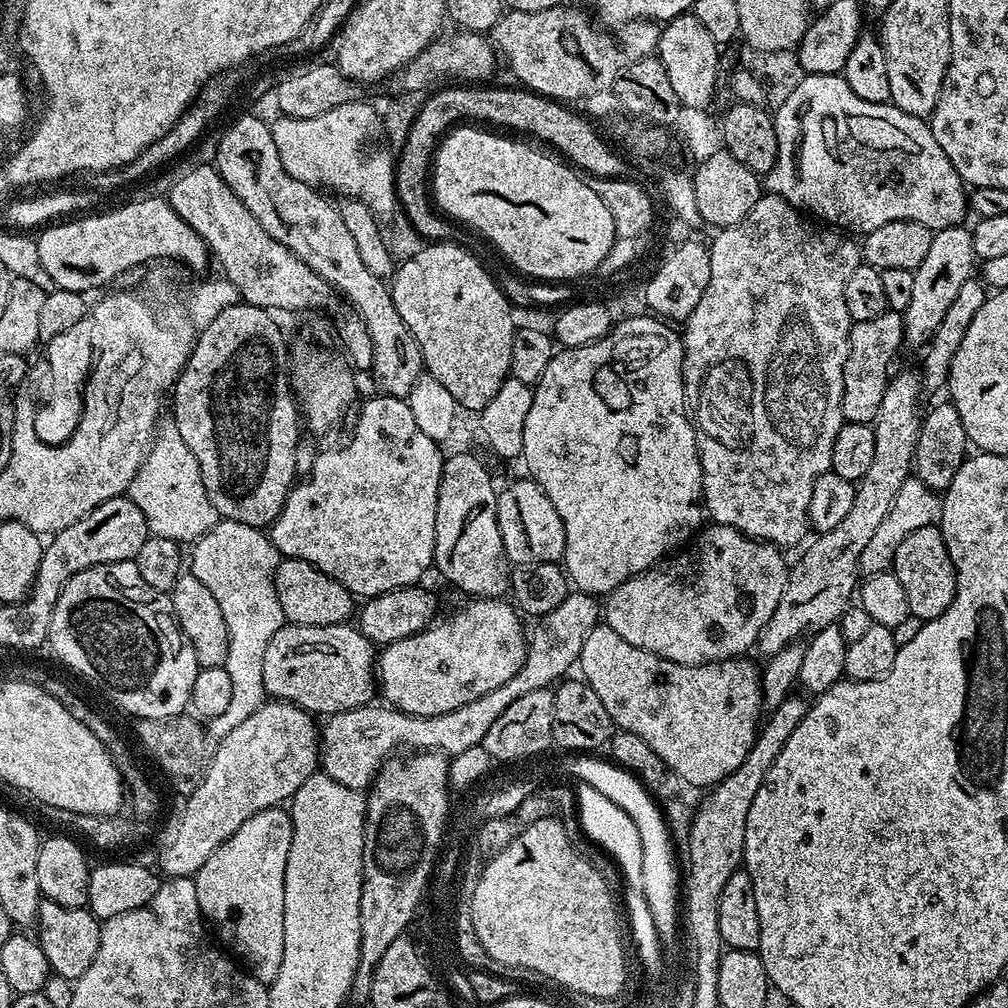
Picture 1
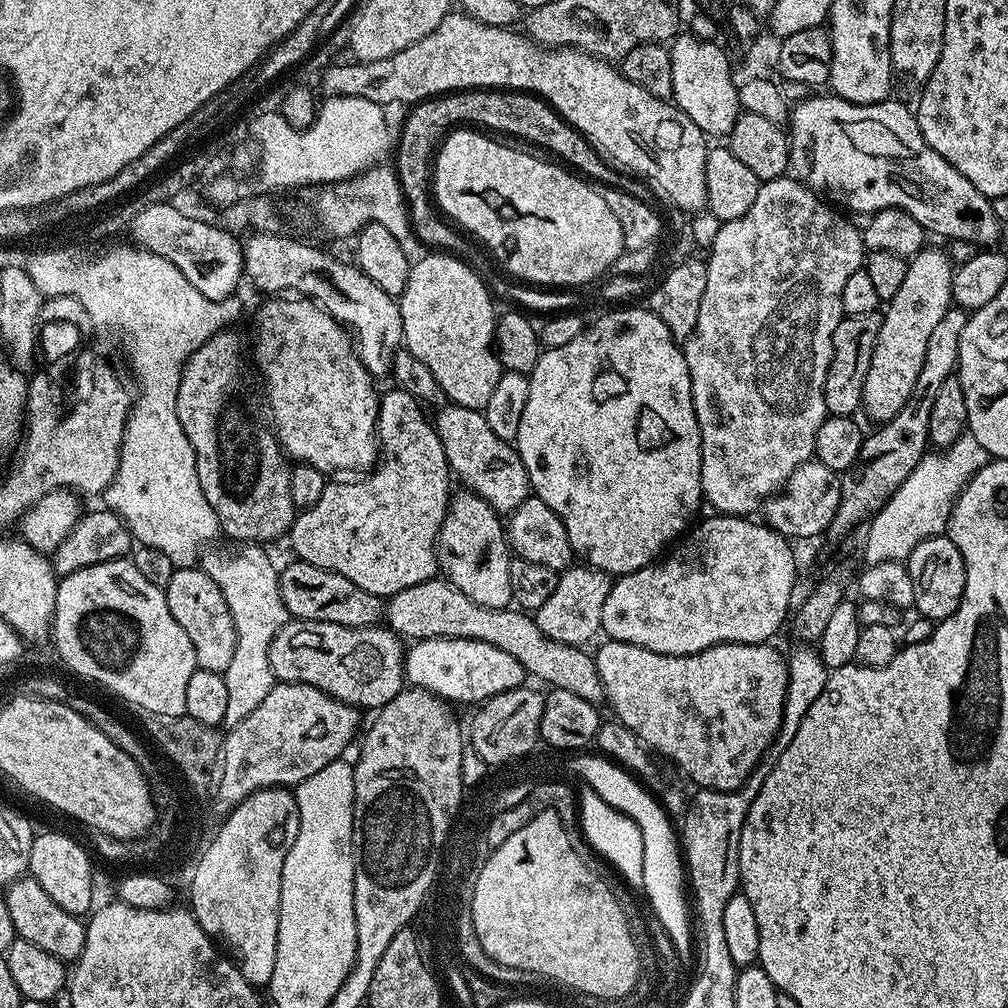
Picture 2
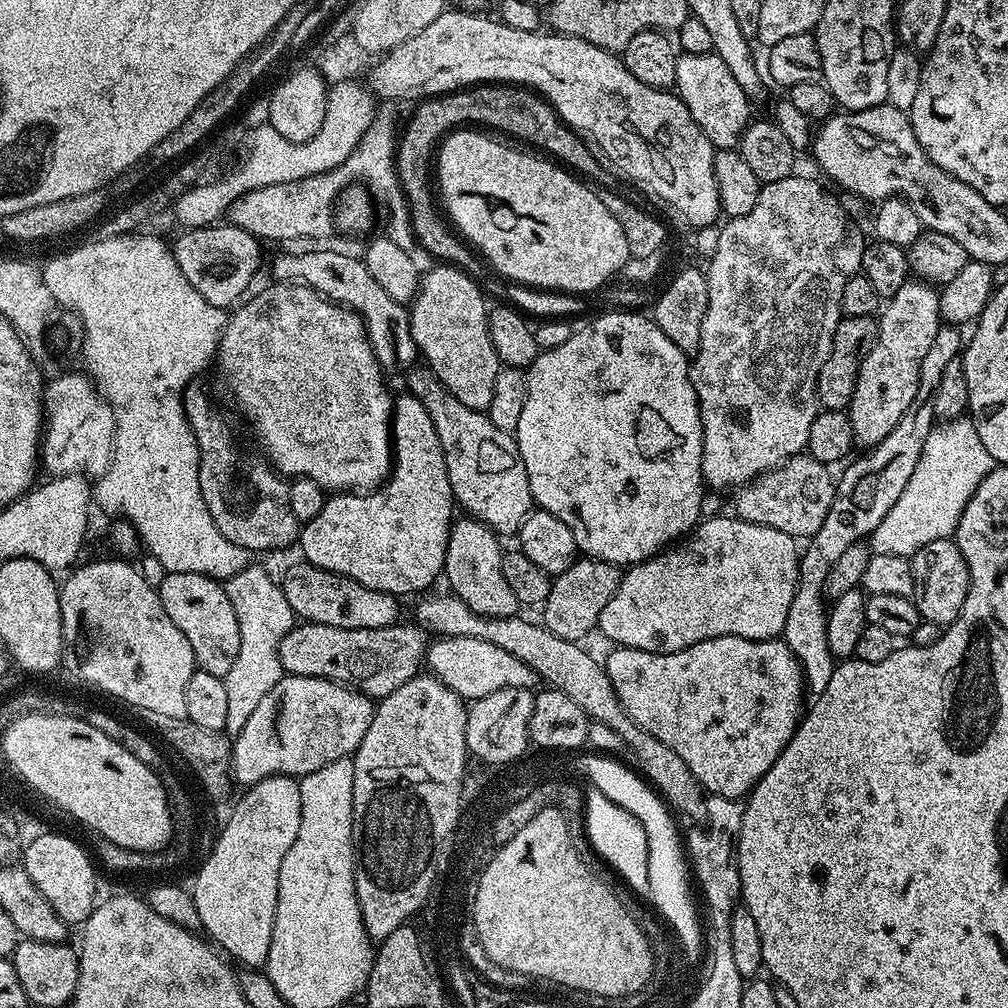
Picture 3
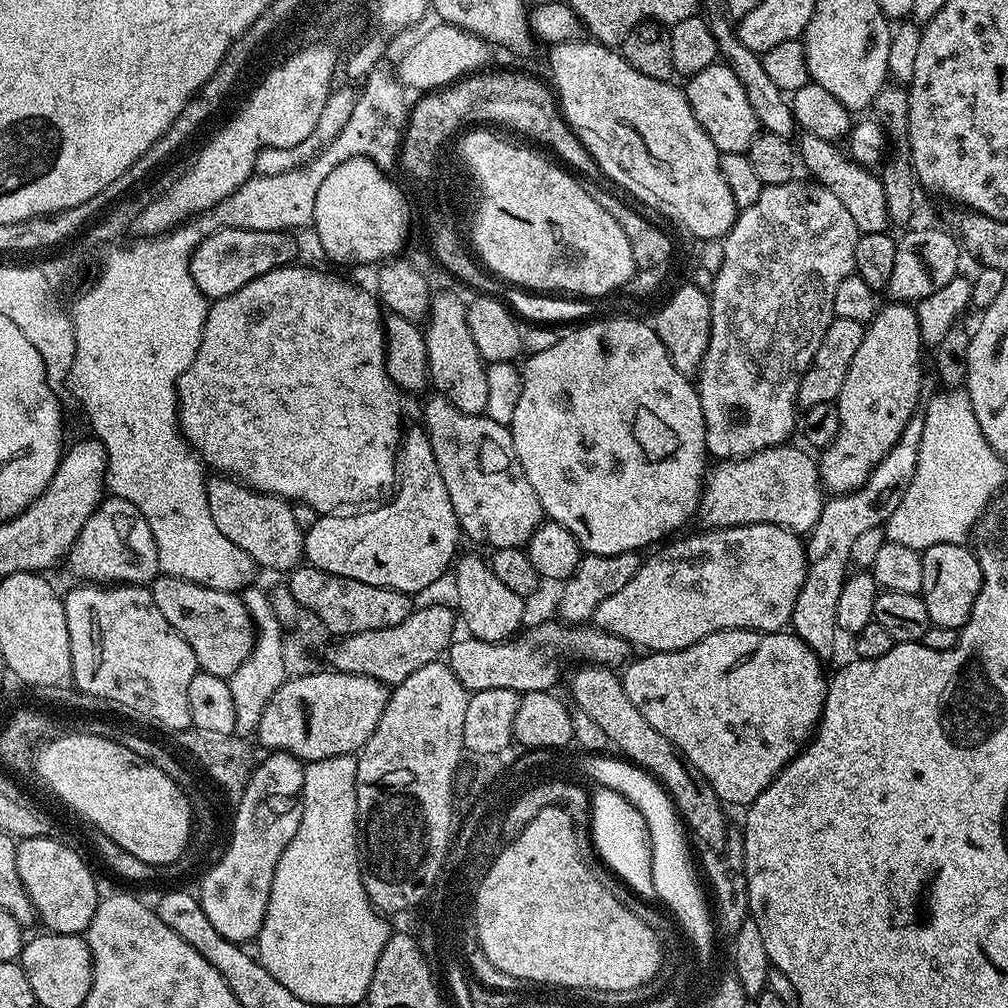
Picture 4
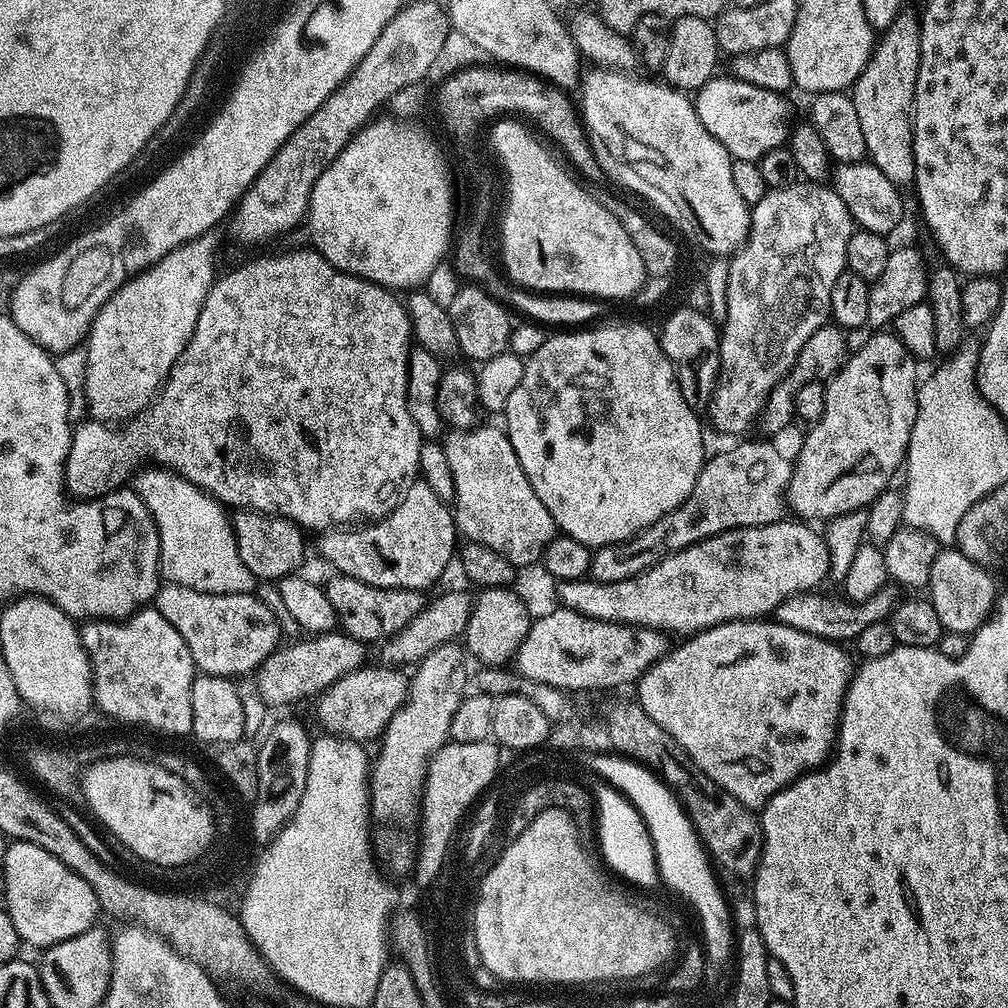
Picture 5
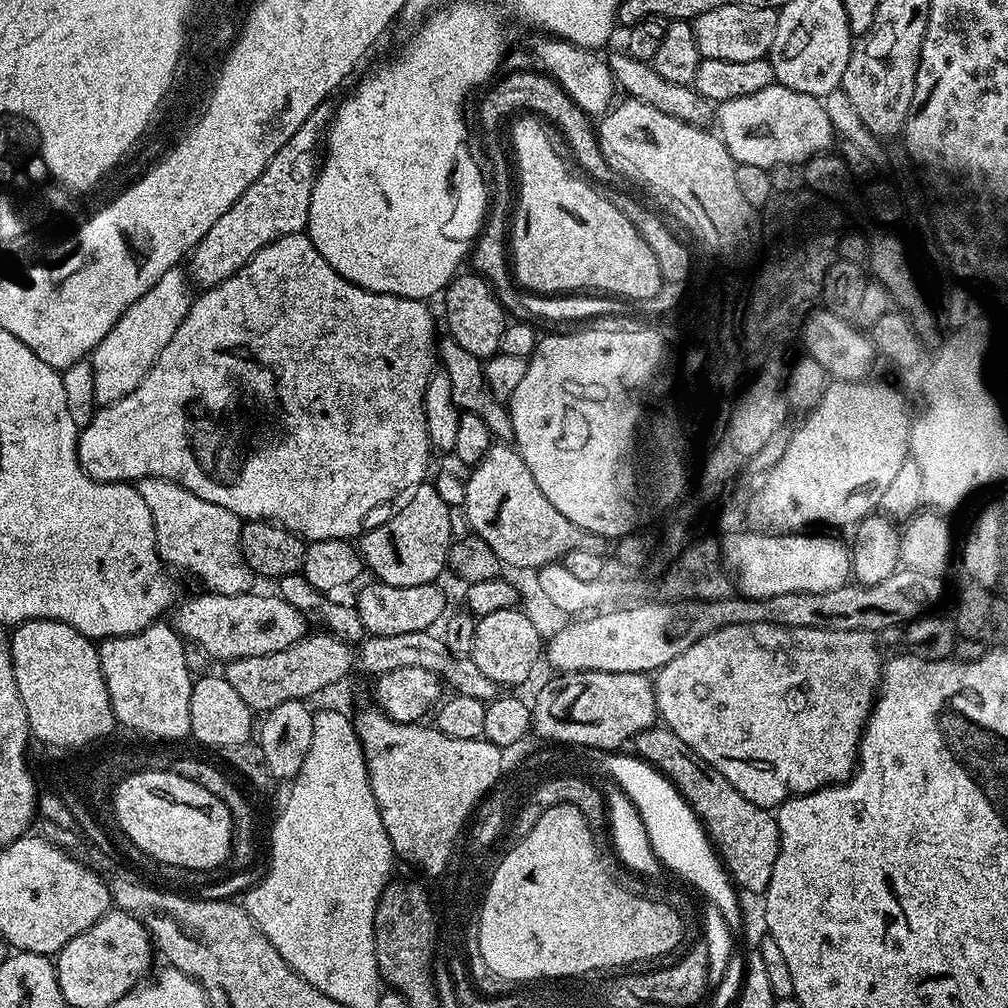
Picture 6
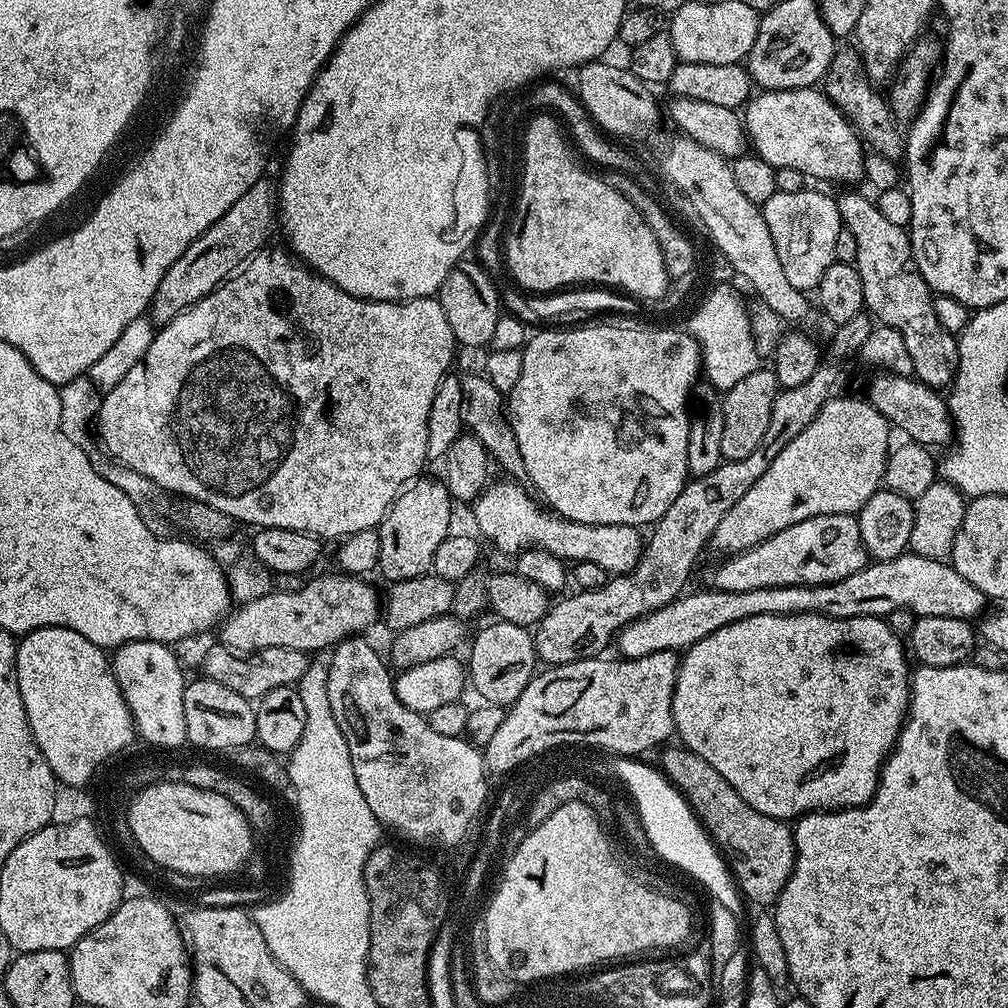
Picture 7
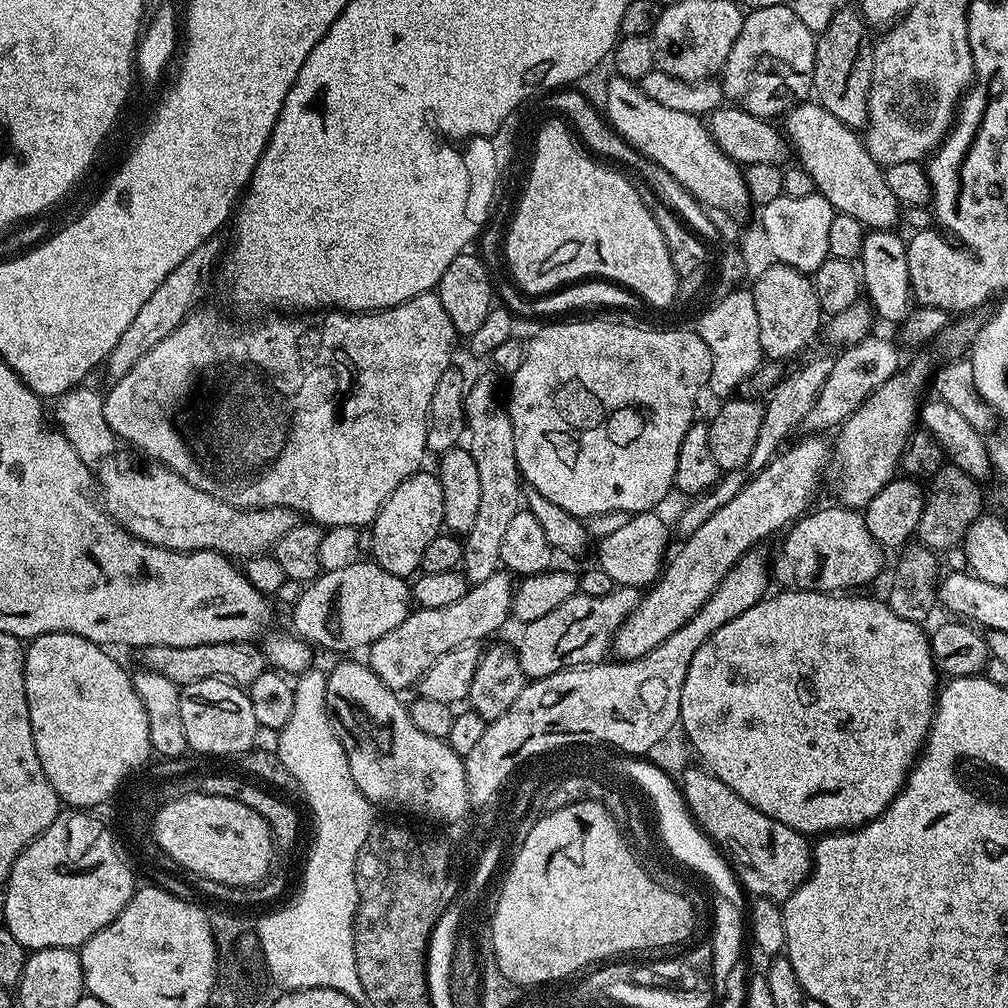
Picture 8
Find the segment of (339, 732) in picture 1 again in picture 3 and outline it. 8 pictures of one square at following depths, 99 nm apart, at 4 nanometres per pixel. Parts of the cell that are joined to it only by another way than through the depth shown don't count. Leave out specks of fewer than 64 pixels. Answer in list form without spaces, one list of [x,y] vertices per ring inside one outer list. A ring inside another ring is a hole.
[[[591,558],[577,559],[570,570],[552,580],[552,589],[542,605],[544,627],[564,640],[583,641],[583,636],[599,625],[602,606],[606,606],[606,602],[614,598],[621,575],[622,568],[619,564]]]

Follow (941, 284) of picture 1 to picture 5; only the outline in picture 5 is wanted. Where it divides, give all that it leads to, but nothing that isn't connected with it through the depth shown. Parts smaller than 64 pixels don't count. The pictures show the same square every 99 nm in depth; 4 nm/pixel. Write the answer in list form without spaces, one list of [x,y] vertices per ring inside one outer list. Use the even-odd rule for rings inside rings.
[[[876,330],[871,333],[872,337],[857,350],[856,353],[849,355],[841,364],[835,376],[827,381],[824,397],[826,398],[826,410],[822,412],[822,418],[816,424],[811,425],[807,429],[808,437],[800,444],[800,453],[794,456],[794,463],[792,466],[792,477],[788,483],[788,494],[786,497],[786,504],[789,509],[792,508],[797,512],[797,517],[803,518],[808,522],[816,522],[812,520],[821,520],[827,522],[834,519],[836,516],[841,516],[847,512],[859,512],[867,509],[873,502],[879,498],[881,494],[889,491],[892,480],[892,475],[896,471],[901,471],[902,465],[905,463],[908,455],[908,443],[910,442],[910,430],[914,430],[914,418],[918,410],[918,402],[916,401],[916,389],[918,387],[918,376],[916,380],[916,367],[918,361],[915,356],[912,356],[906,350],[906,346],[900,341],[899,336],[892,330]]]

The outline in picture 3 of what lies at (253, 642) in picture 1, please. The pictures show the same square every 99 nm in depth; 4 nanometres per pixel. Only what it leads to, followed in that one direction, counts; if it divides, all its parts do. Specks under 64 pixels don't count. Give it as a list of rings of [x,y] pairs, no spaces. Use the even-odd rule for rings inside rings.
[[[249,566],[240,573],[223,581],[226,598],[230,598],[230,606],[234,606],[234,614],[238,614],[238,630],[240,645],[238,658],[234,658],[234,666],[224,675],[226,686],[226,726],[223,731],[229,737],[236,737],[246,726],[250,714],[278,686],[285,676],[280,661],[280,643],[282,638],[294,627],[294,613],[290,602],[286,602],[286,594],[279,583],[272,581],[272,576],[264,568]]]

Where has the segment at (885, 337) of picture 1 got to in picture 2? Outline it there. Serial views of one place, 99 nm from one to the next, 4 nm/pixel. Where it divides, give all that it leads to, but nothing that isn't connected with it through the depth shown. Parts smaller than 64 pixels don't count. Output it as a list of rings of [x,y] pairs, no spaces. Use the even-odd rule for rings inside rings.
[[[879,311],[870,314],[843,315],[834,330],[832,361],[826,374],[824,397],[829,416],[855,417],[862,408],[862,392],[866,386],[866,374],[870,370],[870,358],[874,358],[874,346],[882,330],[883,315]]]

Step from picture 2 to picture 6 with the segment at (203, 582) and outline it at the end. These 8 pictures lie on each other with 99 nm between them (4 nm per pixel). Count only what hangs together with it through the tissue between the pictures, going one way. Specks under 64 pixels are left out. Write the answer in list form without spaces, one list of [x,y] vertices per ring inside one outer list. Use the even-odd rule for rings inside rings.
[[[256,590],[244,593],[226,594],[205,591],[204,596],[192,596],[175,605],[170,616],[170,623],[185,641],[197,644],[208,656],[219,662],[241,660],[242,658],[258,658],[262,654],[274,654],[278,650],[286,650],[286,646],[294,646],[294,642],[303,640],[309,631],[305,613],[290,606],[280,595],[259,596]]]

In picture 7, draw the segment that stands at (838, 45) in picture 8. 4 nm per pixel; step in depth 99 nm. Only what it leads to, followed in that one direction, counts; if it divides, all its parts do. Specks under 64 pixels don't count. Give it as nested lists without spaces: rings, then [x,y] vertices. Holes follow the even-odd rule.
[[[841,47],[828,72],[822,81],[823,91],[836,103],[836,107],[848,117],[848,123],[856,129],[861,141],[869,149],[877,152],[877,157],[900,162],[906,156],[906,132],[892,113],[892,105],[887,99],[876,96],[874,87],[868,75],[864,72],[864,64],[860,61],[860,53],[855,47]]]

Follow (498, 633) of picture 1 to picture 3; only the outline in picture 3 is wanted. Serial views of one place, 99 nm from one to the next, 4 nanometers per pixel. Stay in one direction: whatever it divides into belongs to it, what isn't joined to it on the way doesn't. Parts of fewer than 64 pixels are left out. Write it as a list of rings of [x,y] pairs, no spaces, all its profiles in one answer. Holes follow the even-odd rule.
[[[445,636],[437,639],[426,653],[426,664],[431,675],[437,676],[445,686],[471,702],[486,694],[494,694],[494,690],[507,688],[535,689],[538,677],[534,669],[526,666],[526,662],[518,662],[514,654],[506,654],[506,650],[498,650],[490,642],[482,642],[478,638],[462,638],[461,636]]]

